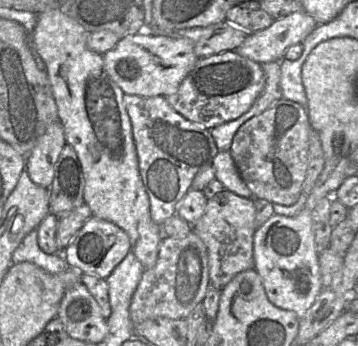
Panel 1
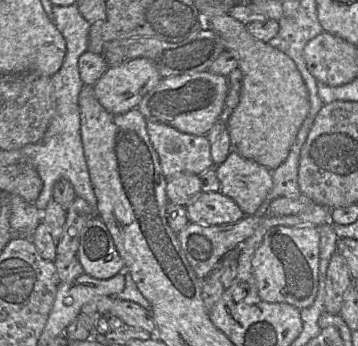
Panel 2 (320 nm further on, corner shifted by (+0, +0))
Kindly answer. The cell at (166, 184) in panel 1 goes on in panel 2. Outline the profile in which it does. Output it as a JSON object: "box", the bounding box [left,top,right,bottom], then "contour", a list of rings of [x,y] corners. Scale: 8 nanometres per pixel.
{"box":[147,121,215,179],"contour":[[[147,121],[147,133],[166,179],[183,172],[200,175],[215,166],[206,135],[184,133],[154,121]]]}

